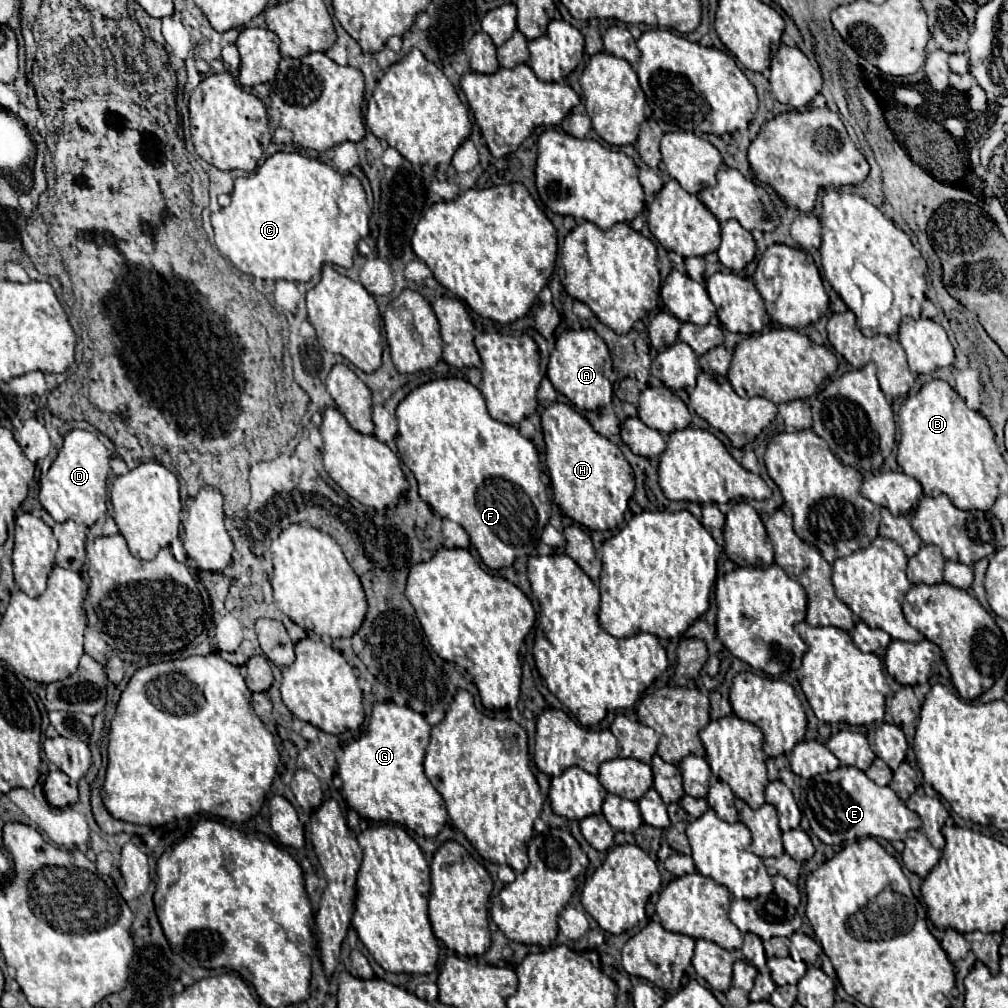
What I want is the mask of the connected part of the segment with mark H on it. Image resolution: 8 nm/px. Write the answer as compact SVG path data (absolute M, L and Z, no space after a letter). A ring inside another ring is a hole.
M555 402L547 406L541 412L541 428L551 490L561 512L593 532L605 532L619 526L635 490L633 470L621 450L605 436L597 434L569 404Z

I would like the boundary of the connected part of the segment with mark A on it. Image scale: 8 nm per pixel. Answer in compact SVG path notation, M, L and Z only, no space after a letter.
M567 330L557 338L555 350L551 352L551 358L549 358L547 378L551 380L553 388L557 392L561 392L575 408L579 408L579 410L599 410L599 408L603 408L611 402L613 388L611 388L607 374L611 374L611 356L609 356L607 344L593 330Z

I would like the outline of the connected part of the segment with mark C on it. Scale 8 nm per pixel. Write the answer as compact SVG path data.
M277 152L269 156L255 174L235 180L231 204L213 212L211 224L219 252L227 256L237 270L263 280L309 282L325 264L337 264L343 268L353 266L357 242L370 233L370 214L365 190L357 178L351 174L339 174L331 166L297 152Z

